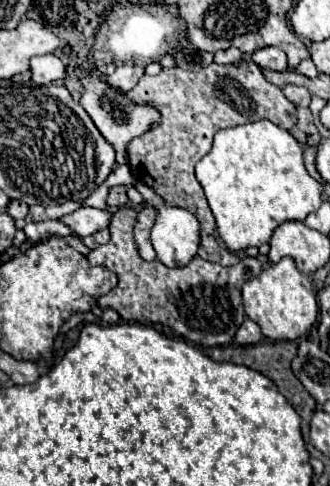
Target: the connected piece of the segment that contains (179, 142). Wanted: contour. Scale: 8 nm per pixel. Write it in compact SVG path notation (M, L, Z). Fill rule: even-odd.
M241 59L233 65L211 63L197 73L179 67L163 69L155 77L143 75L127 95L131 95L135 103L149 101L161 111L161 125L131 141L127 149L131 169L169 205L191 211L201 223L201 235L215 233L215 217L195 177L195 163L211 149L213 135L219 129L259 119L269 119L281 129L291 129L297 123L295 105L277 85L269 83L263 71L249 59Z

